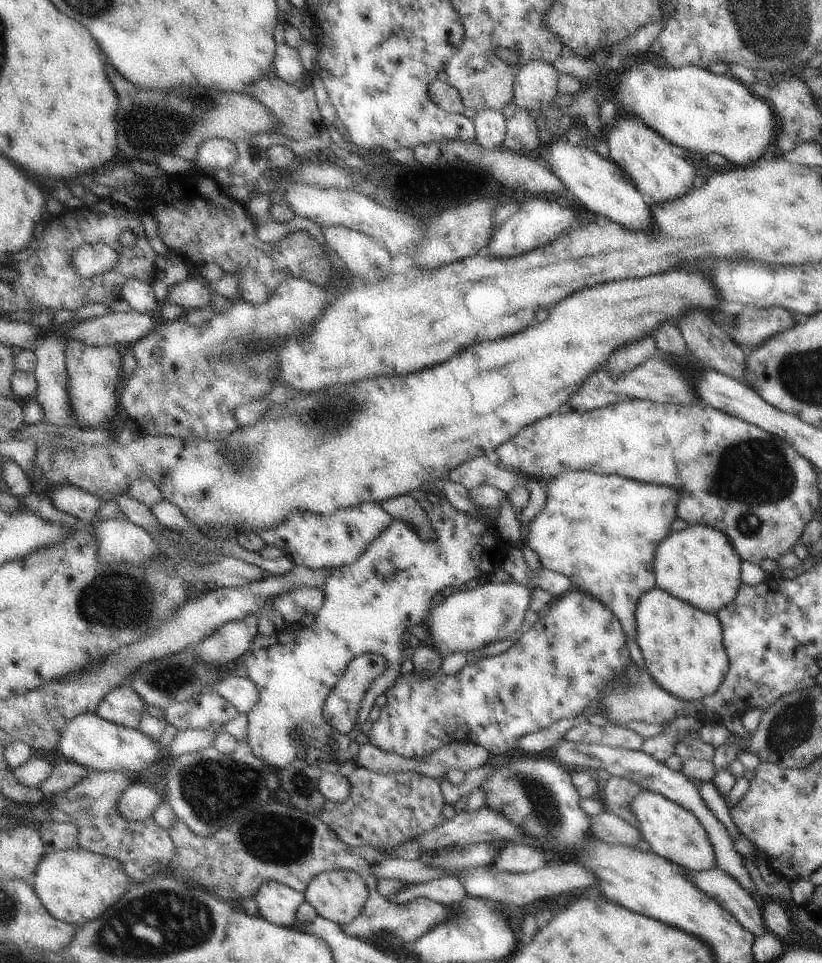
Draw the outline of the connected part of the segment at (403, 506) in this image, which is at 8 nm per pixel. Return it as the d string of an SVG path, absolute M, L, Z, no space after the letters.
M398 496L398 498L386 500L382 502L382 508L390 514L393 521L401 521L413 527L423 542L432 541L435 538L437 532L432 527L427 512L412 496Z

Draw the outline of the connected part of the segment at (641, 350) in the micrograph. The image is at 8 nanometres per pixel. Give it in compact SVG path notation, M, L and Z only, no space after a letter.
M646 336L637 342L622 346L608 360L608 372L618 378L652 359L656 355L654 354L657 350L656 342L657 338L654 336Z

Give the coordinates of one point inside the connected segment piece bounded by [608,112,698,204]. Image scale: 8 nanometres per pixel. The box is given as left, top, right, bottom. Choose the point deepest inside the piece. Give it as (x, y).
(653, 164)

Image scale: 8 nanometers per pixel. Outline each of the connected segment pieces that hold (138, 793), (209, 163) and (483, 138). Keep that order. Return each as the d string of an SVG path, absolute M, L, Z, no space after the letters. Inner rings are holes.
M136 781L120 796L116 808L118 815L125 820L144 821L154 815L156 808L163 800L164 798L156 790L152 788L149 790L144 784Z
M213 139L207 141L198 150L198 157L194 163L204 172L214 176L223 169L233 166L237 160L237 146L227 139Z
M501 111L477 112L474 118L475 140L484 149L503 148L507 119Z

